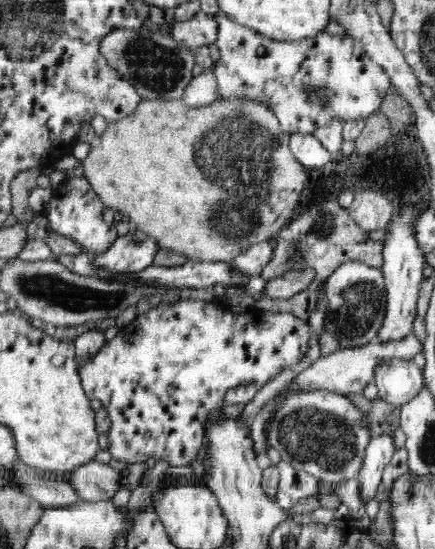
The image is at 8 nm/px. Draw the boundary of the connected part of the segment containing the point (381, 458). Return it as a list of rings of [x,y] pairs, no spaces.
[[[392,432],[374,436],[366,447],[364,463],[360,469],[359,494],[363,504],[374,499],[378,485],[381,483],[384,467],[388,466],[396,451]]]

